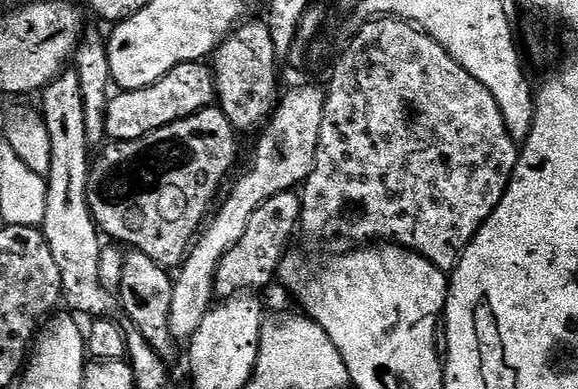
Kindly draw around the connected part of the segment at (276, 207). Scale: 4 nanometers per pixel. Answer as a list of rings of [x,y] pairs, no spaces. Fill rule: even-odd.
[[[296,190],[275,193],[255,213],[251,213],[251,221],[247,221],[247,229],[235,245],[219,261],[219,269],[215,273],[215,292],[218,296],[228,297],[245,292],[261,293],[272,279],[278,278],[281,263],[290,254],[289,242],[293,234],[298,234],[301,221],[301,197]]]

